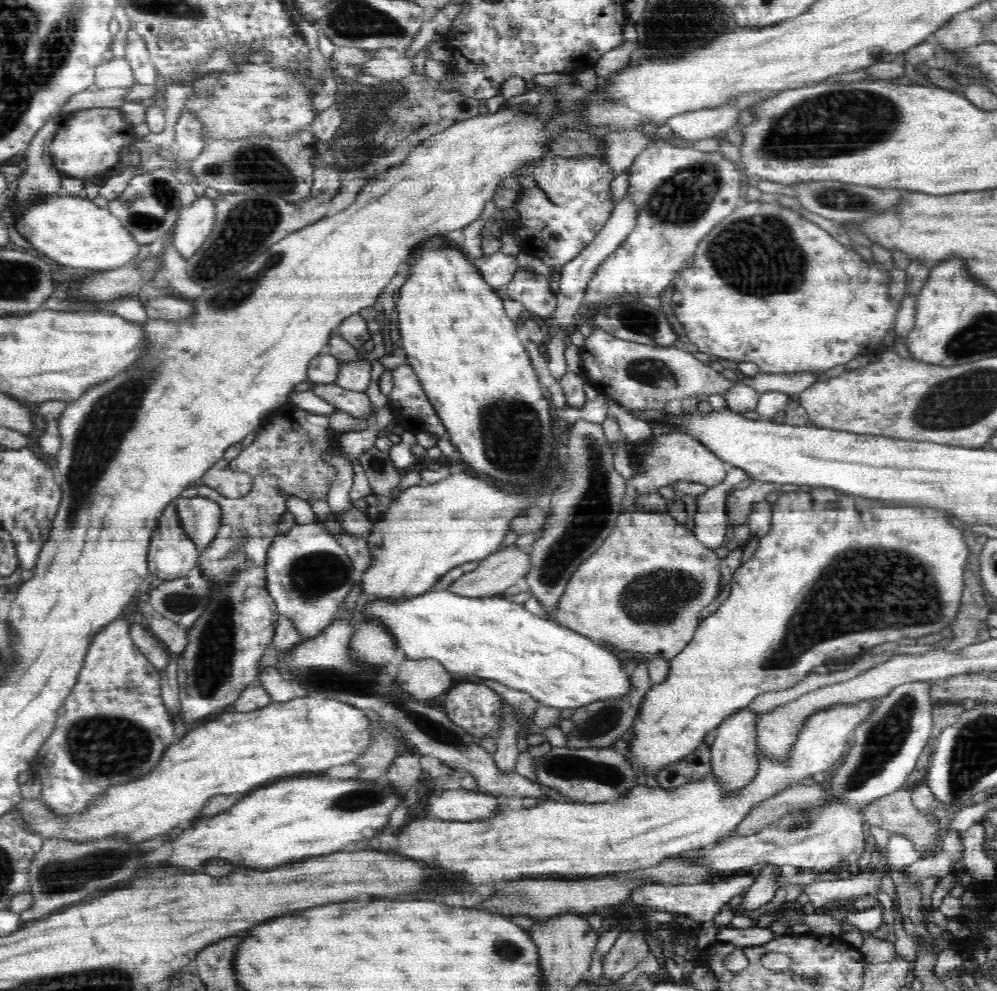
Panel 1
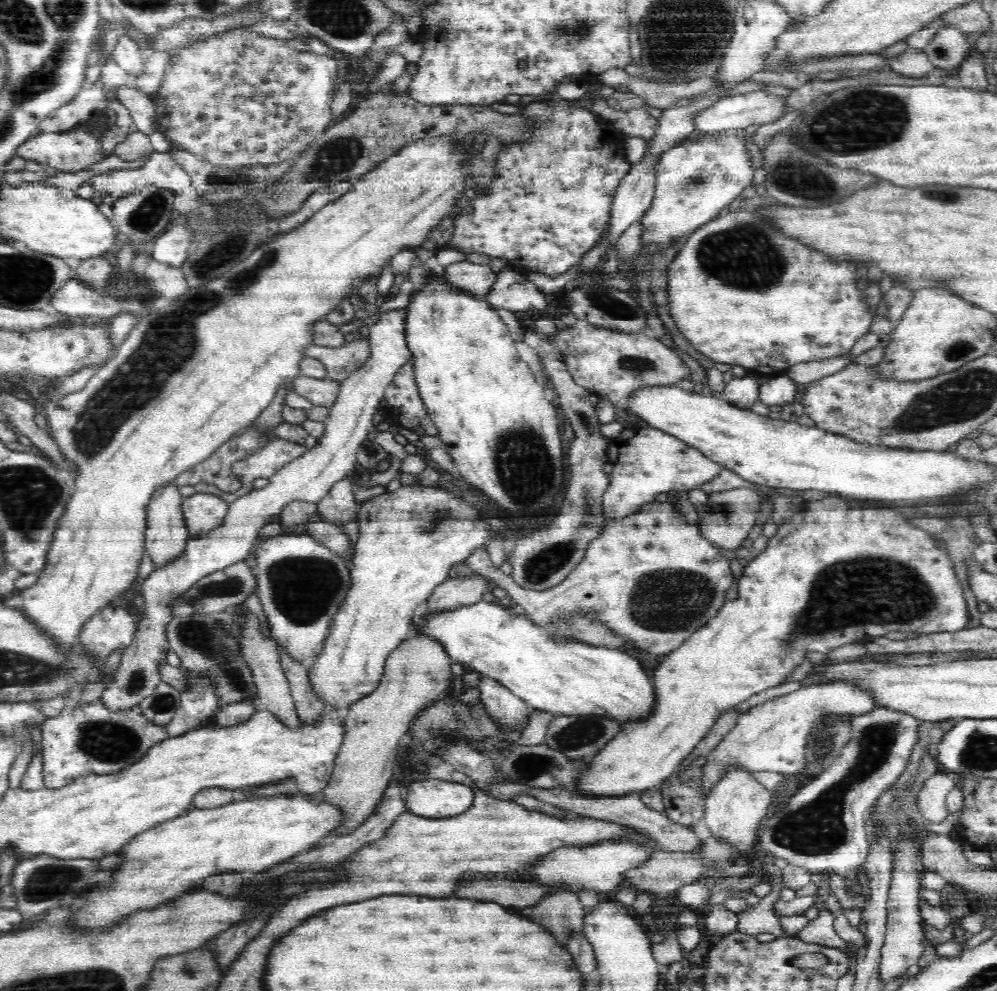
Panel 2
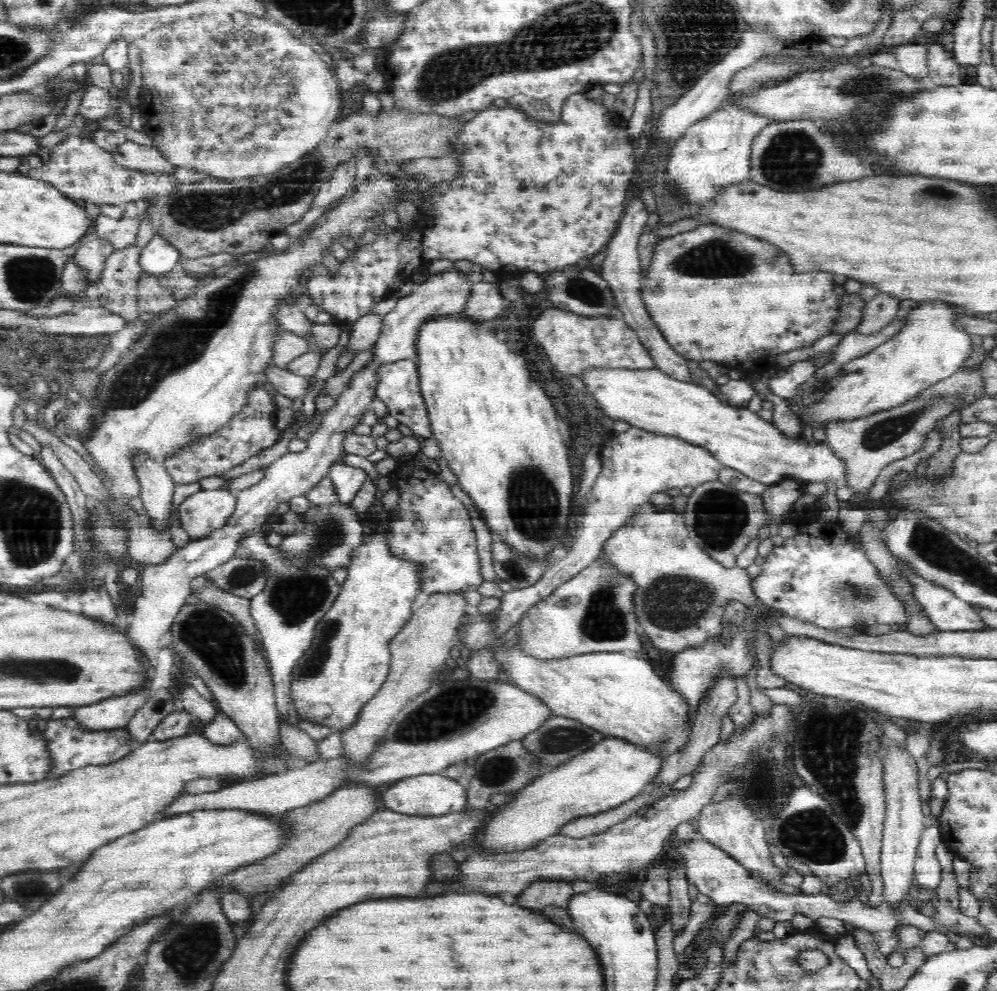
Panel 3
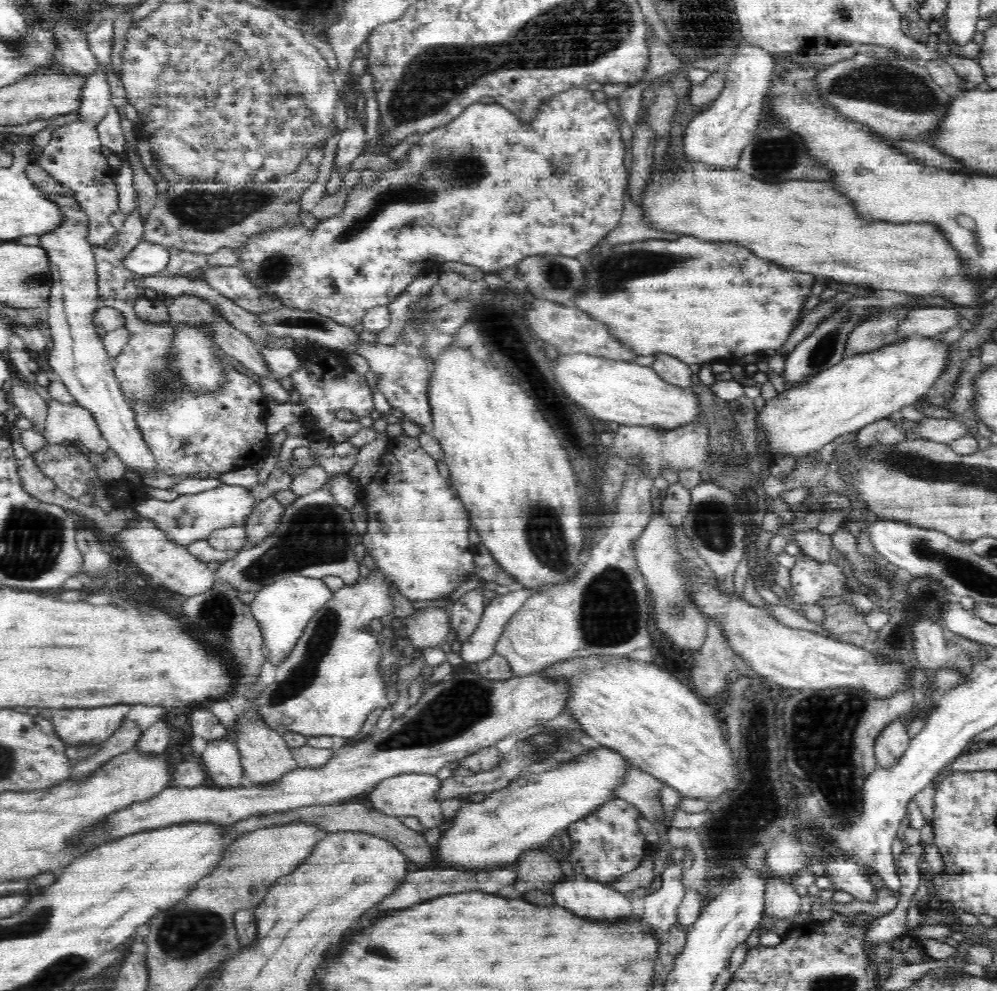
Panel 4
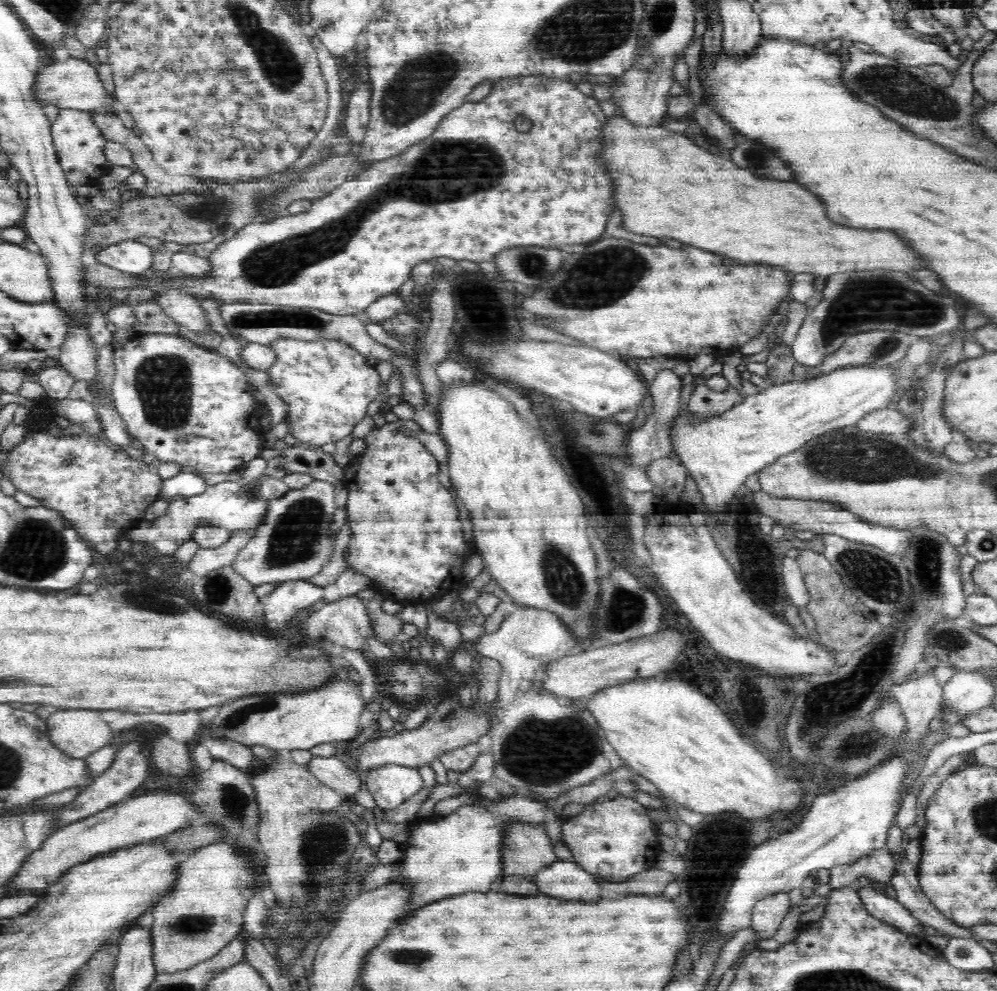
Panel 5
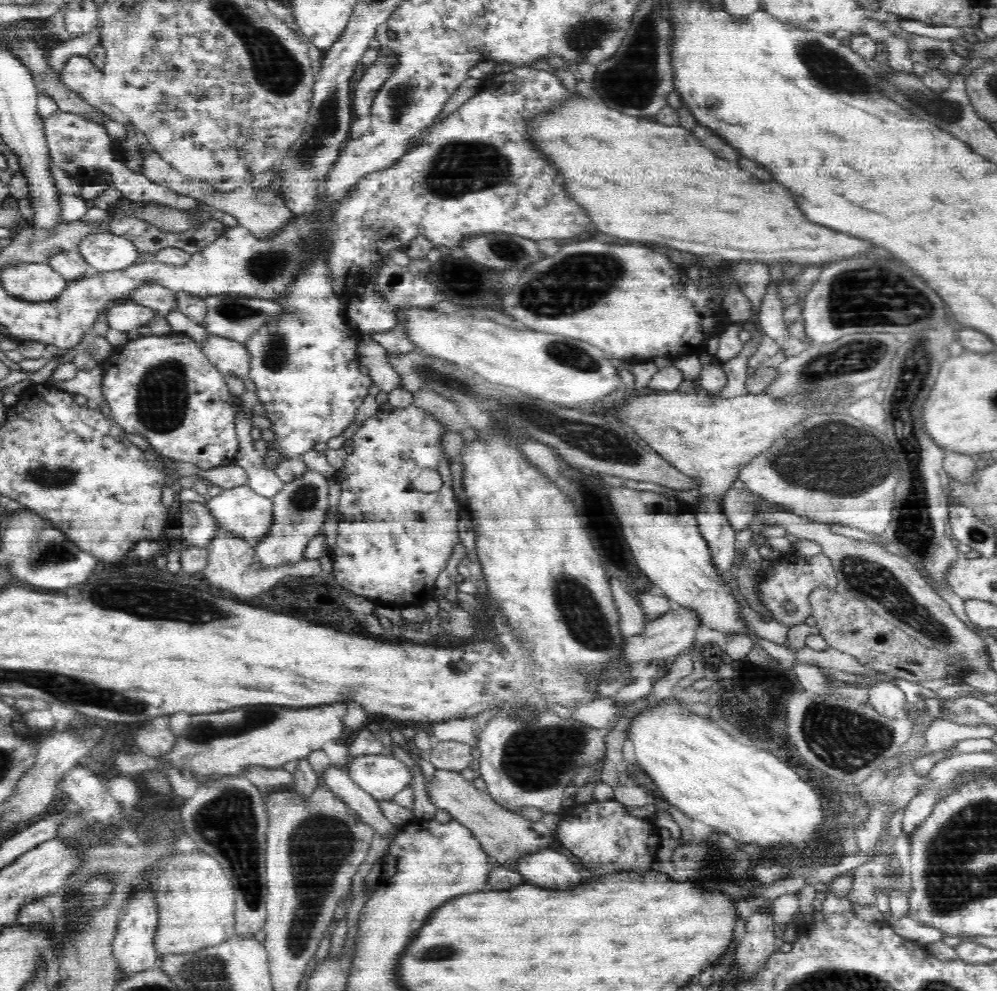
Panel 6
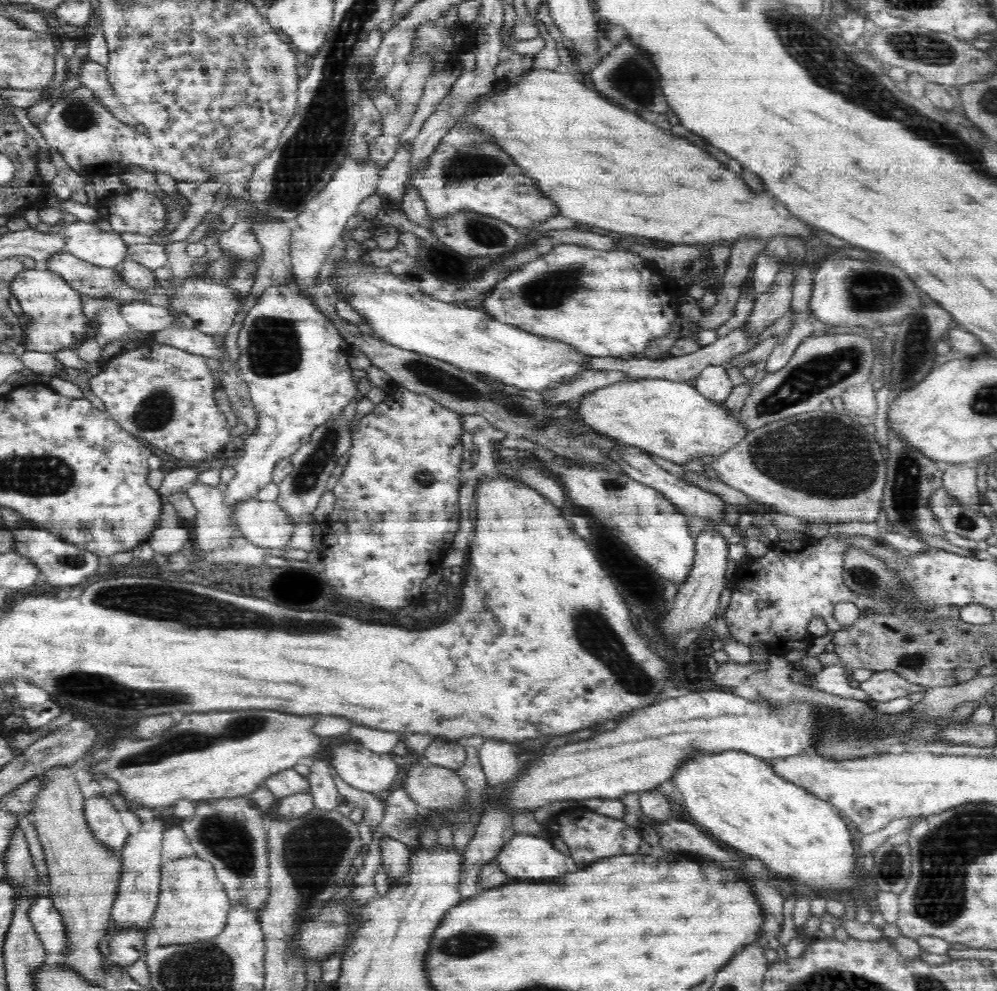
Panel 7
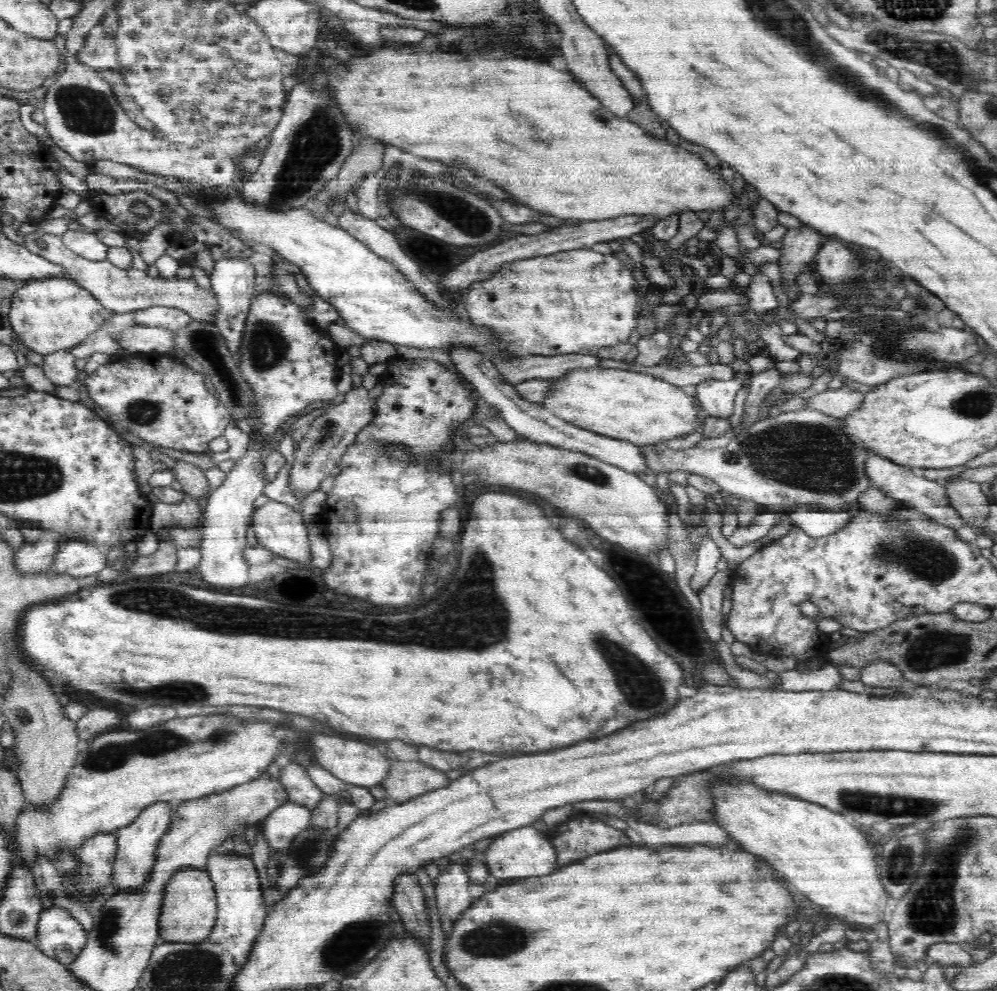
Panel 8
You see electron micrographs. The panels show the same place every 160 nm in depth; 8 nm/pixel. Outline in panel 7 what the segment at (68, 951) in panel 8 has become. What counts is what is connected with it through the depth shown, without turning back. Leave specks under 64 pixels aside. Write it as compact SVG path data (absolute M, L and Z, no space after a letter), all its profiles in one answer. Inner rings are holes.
M47 894L38 897L28 909L28 918L33 922L39 934L46 954L67 953L68 941L62 917Z

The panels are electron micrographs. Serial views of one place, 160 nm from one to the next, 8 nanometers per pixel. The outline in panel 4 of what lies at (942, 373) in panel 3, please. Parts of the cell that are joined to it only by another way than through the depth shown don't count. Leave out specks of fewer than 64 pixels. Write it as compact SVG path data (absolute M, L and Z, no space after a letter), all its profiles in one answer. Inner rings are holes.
M906 336L899 343L883 346L875 351L855 354L853 357L842 359L826 370L822 369L822 372L815 374L808 384L789 388L788 392L780 394L776 400L768 400L768 404L765 404L764 412L758 416L758 422L768 434L766 436L768 446L764 450L768 452L770 460L786 455L802 457L812 450L822 448L824 444L832 442L837 436L857 431L878 419L898 415L903 406L908 406L923 398L930 386L942 374L942 370L946 370L948 352L950 352L950 344L940 343L934 337Z

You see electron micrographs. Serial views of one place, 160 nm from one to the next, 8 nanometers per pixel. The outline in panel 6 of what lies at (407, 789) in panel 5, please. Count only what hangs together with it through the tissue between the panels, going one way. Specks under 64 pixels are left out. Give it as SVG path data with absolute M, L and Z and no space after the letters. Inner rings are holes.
M364 754L347 764L352 781L377 801L392 800L398 792L411 786L413 776L408 767L392 755Z

